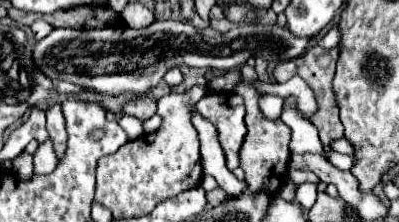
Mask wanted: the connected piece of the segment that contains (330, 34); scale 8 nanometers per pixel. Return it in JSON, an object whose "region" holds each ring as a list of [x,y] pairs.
{"region":[[[332,26],[332,28],[322,36],[322,40],[320,40],[318,44],[324,46],[324,48],[334,48],[334,46],[340,44],[340,38],[342,38],[340,28],[338,28],[338,26]]]}

